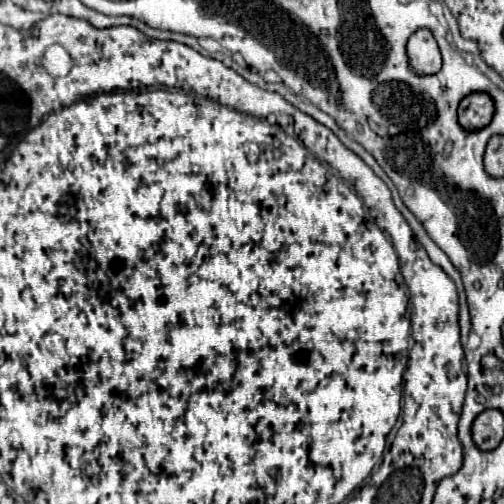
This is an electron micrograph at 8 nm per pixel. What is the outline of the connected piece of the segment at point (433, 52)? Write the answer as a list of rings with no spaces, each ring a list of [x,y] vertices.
[[[418,29],[410,39],[408,39],[408,57],[414,67],[414,71],[422,75],[436,73],[442,65],[440,49],[436,45],[436,39],[430,29]]]

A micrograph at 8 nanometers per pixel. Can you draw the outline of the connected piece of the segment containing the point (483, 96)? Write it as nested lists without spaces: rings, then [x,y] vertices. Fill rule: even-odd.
[[[470,93],[460,101],[458,121],[464,129],[482,129],[492,121],[494,101],[488,93]]]

